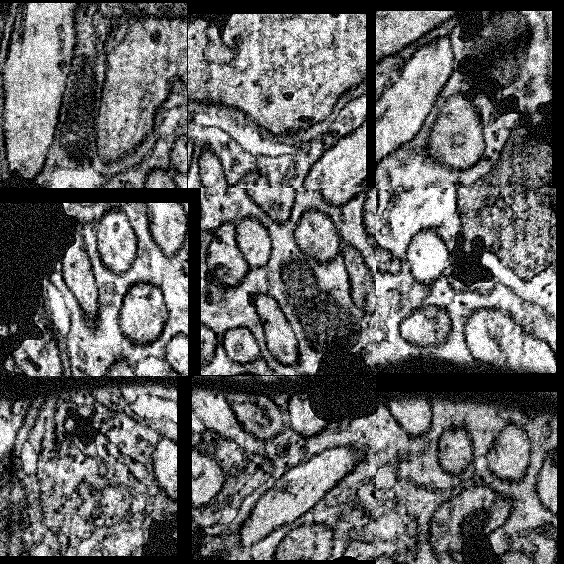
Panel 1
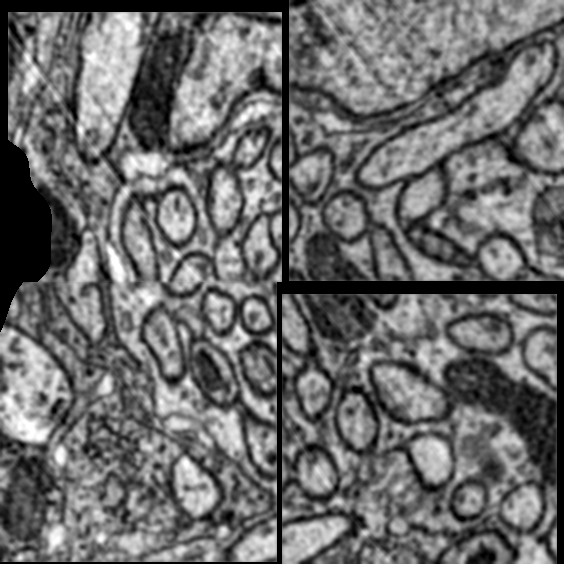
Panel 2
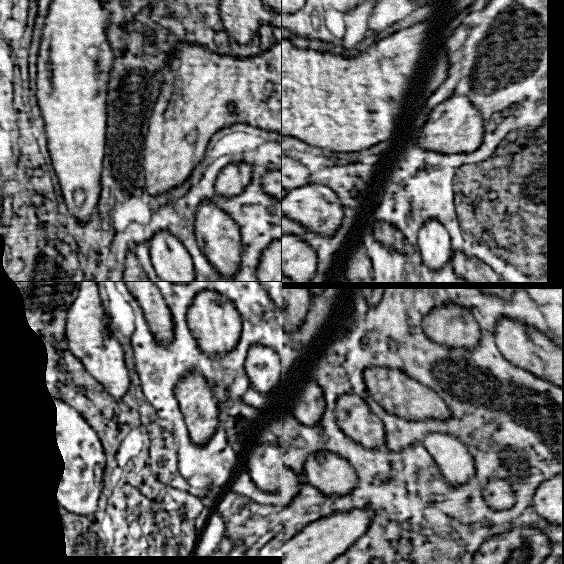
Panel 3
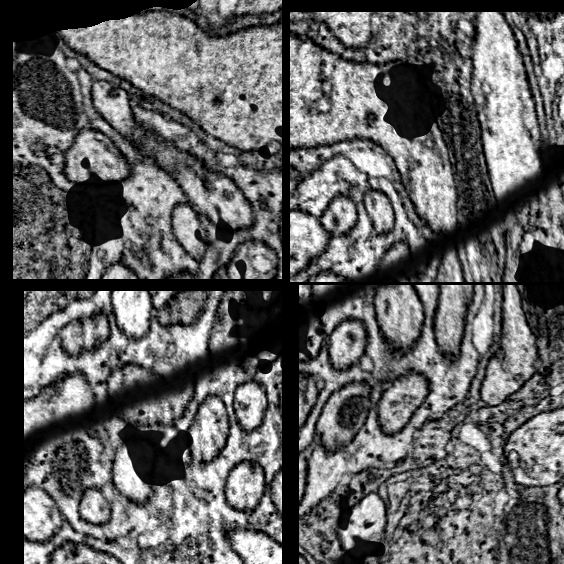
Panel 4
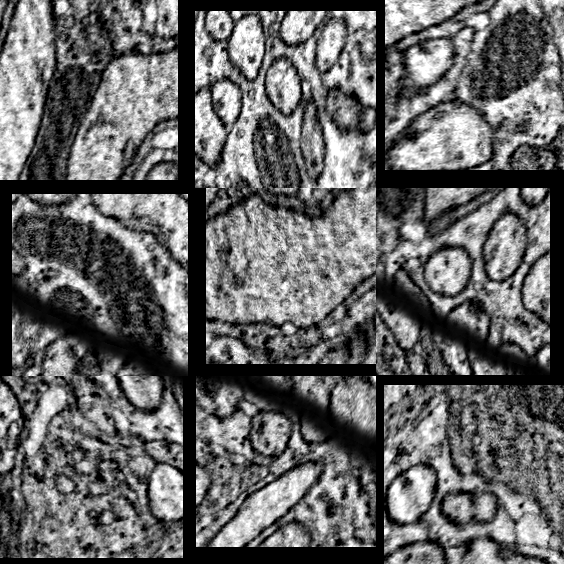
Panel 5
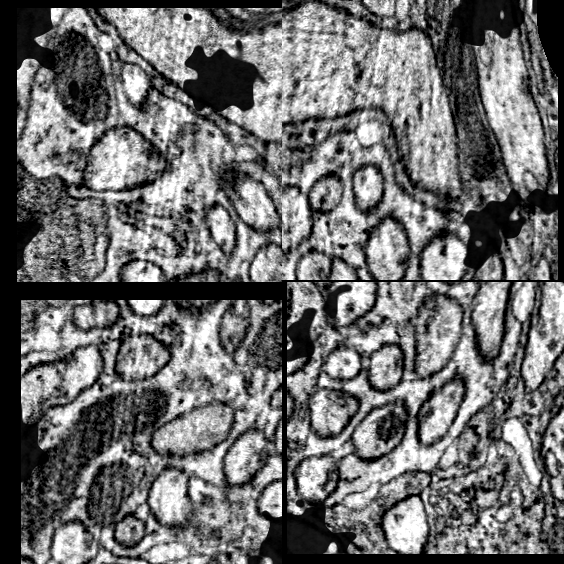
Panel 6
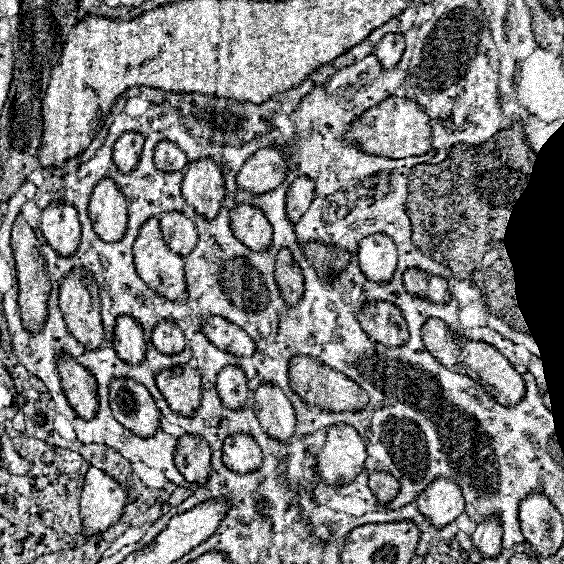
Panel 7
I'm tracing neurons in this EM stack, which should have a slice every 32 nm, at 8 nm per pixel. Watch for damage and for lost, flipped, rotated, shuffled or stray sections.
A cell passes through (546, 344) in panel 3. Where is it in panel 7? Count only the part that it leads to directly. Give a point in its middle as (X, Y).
(485, 364)

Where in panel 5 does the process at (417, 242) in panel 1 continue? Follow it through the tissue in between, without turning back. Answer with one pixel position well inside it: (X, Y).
(410, 493)

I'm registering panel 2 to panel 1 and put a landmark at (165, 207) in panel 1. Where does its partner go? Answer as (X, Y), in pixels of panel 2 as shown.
(225, 184)

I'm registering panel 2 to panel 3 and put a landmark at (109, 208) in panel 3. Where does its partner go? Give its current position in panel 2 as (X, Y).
(122, 159)

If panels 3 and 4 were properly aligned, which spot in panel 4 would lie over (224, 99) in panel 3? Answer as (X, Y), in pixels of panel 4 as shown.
(377, 110)

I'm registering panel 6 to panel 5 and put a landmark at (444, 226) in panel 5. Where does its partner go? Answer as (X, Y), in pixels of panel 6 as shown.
(444, 203)

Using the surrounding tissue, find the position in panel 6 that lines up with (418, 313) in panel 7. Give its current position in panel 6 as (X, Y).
(104, 346)

